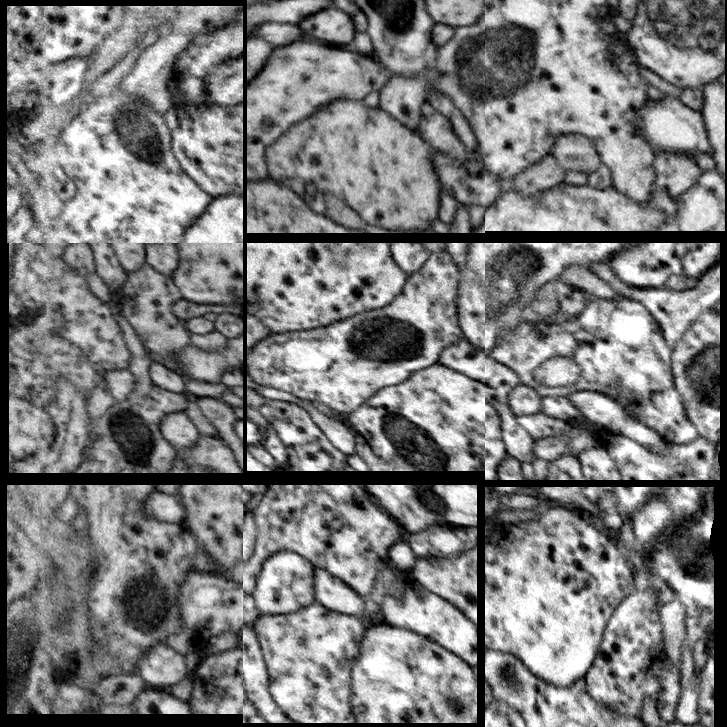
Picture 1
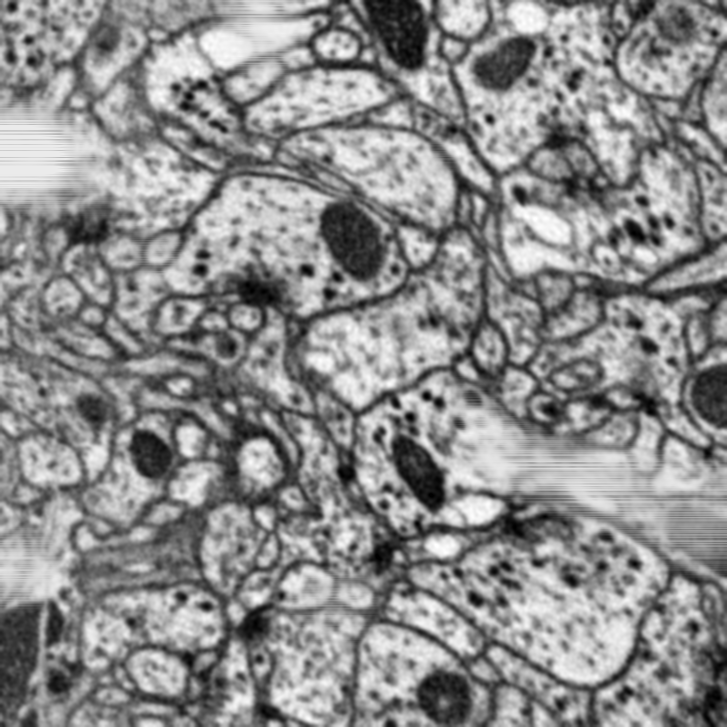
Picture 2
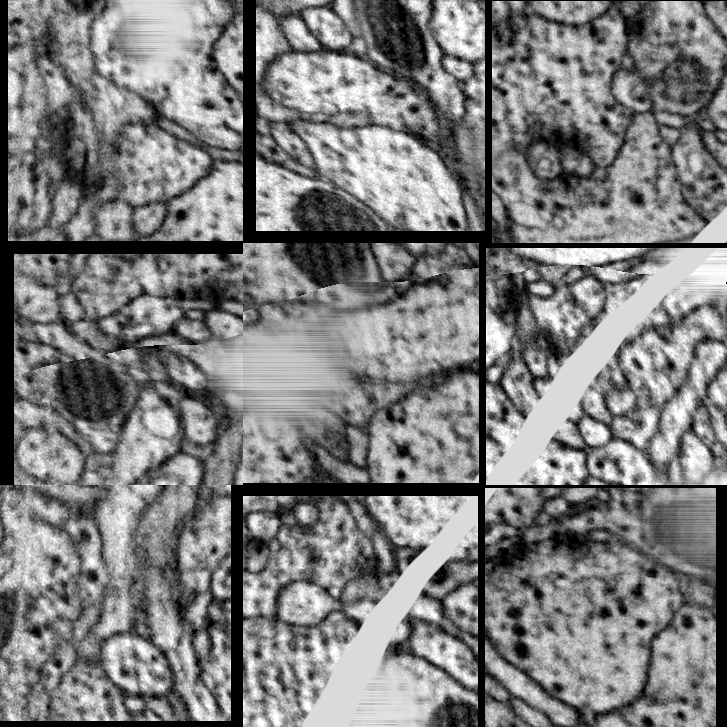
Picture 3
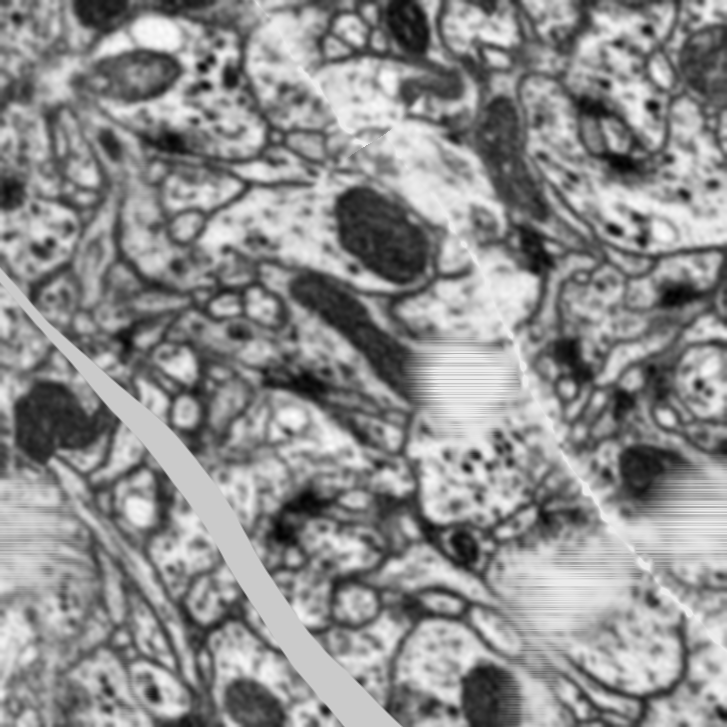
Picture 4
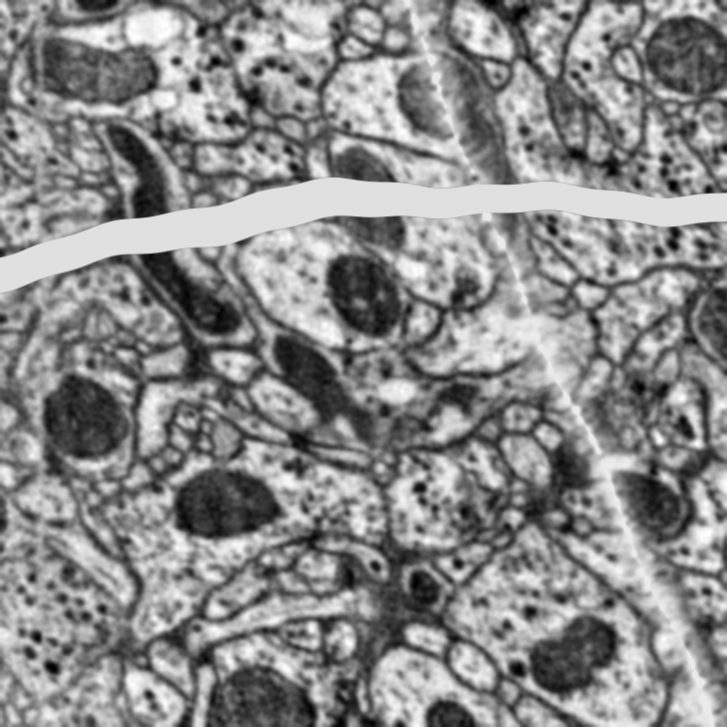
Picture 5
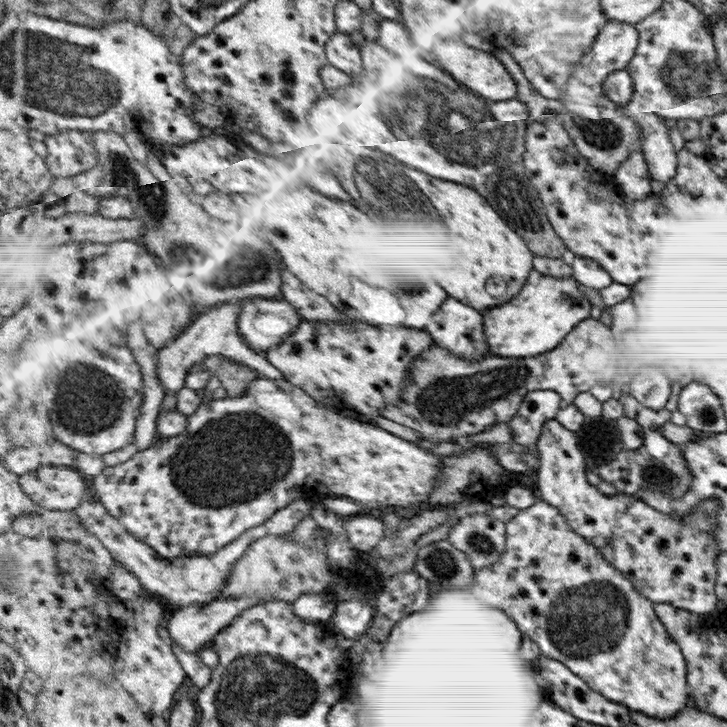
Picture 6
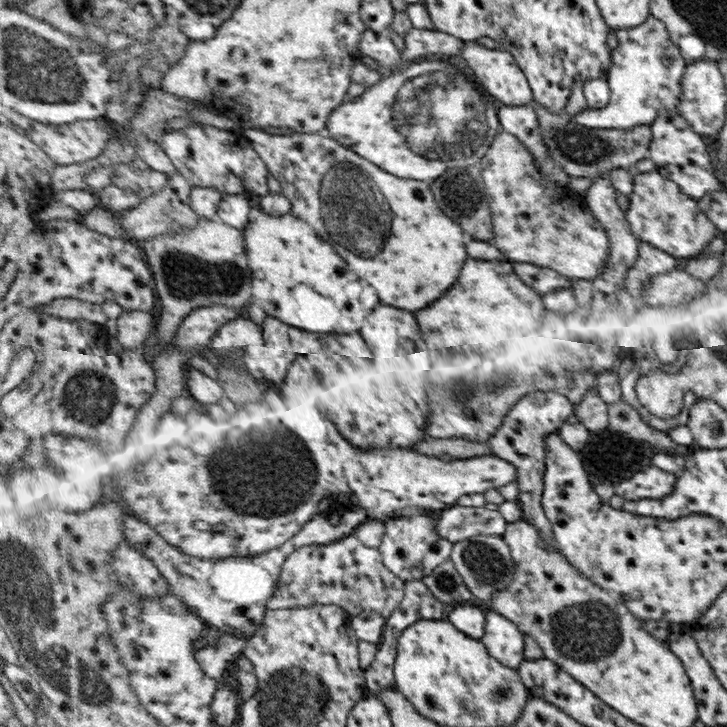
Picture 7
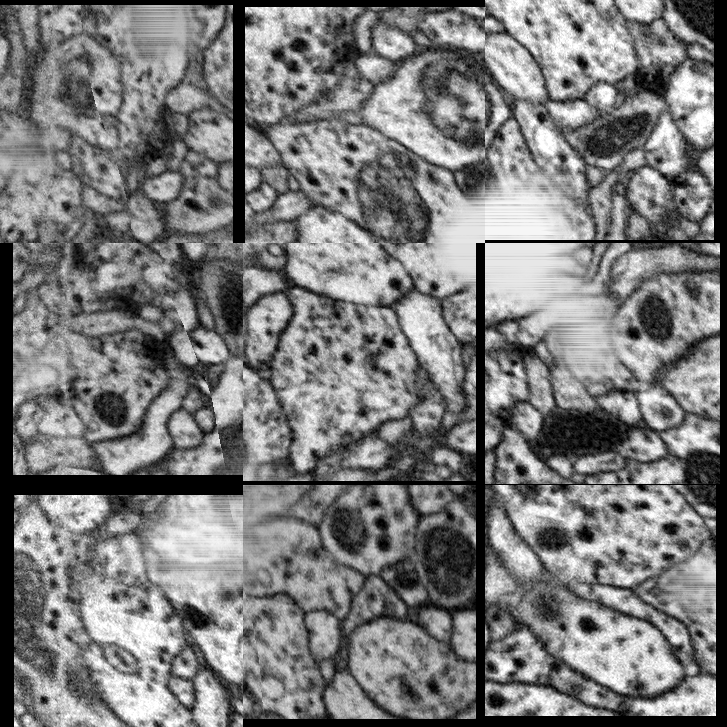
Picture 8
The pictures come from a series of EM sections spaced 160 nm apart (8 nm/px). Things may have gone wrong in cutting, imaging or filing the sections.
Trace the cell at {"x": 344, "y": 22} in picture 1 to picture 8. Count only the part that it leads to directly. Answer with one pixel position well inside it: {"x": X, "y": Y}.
{"x": 392, "y": 42}

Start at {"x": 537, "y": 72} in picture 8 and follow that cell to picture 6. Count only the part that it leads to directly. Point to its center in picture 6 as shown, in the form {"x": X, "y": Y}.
{"x": 481, "y": 71}

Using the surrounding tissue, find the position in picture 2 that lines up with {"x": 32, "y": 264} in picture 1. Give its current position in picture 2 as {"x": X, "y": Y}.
{"x": 16, "y": 289}

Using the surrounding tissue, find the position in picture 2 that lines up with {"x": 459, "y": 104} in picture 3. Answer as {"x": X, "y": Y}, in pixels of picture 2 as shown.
{"x": 468, "y": 99}

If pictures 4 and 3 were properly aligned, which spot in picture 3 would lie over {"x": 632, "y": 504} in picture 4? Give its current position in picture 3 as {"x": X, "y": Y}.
{"x": 648, "y": 546}

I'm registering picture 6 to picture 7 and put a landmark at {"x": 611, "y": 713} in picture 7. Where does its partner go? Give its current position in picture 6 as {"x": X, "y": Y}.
{"x": 611, "y": 705}

